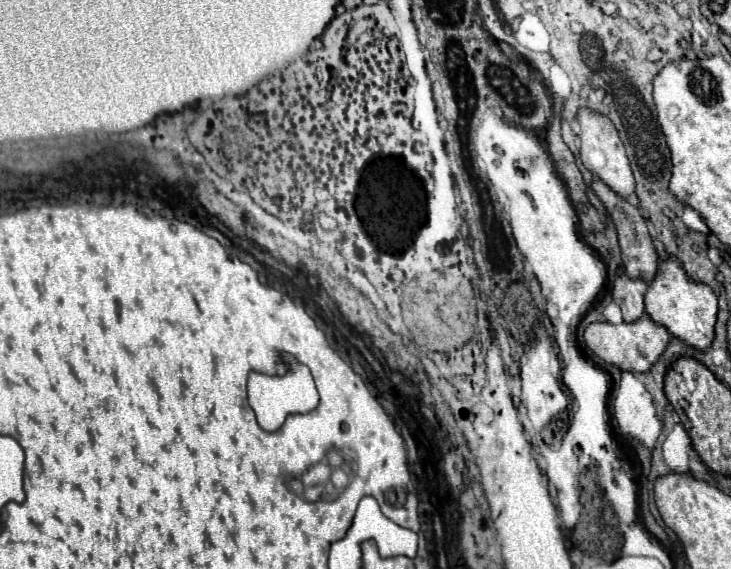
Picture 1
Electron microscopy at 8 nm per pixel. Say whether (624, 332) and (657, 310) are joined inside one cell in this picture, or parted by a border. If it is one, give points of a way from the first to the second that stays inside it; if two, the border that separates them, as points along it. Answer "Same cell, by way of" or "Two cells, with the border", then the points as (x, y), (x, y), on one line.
Two cells, with the border (645, 313), (648, 313), (648, 316), (652, 318), (654, 322), (659, 322), (662, 326), (664, 326), (664, 328), (666, 328), (666, 330), (669, 333)

